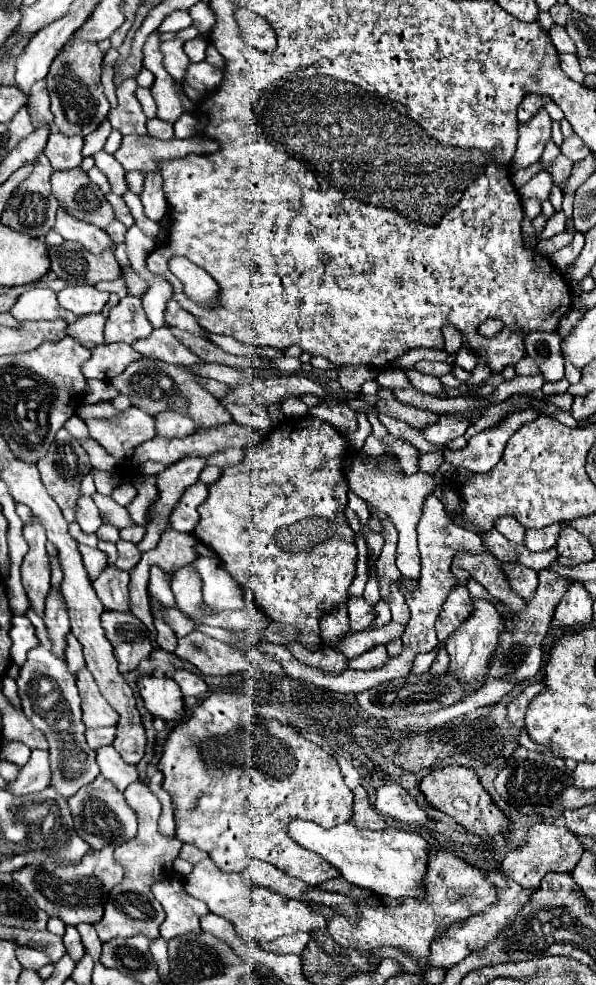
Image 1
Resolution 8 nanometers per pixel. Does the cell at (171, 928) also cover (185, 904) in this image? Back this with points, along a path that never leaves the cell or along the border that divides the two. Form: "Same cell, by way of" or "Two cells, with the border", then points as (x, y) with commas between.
Same cell, by way of (175, 916)

